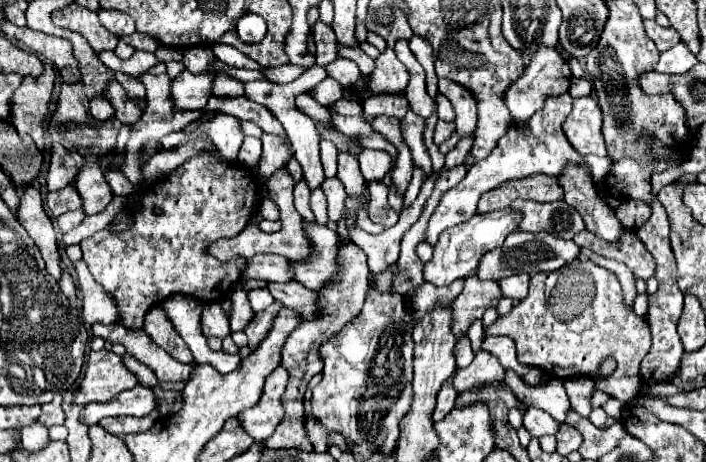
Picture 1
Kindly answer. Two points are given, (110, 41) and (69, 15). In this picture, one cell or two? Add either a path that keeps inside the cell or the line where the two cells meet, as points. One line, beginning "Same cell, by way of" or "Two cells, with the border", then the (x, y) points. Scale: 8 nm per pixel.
Same cell, by way of (107, 45)

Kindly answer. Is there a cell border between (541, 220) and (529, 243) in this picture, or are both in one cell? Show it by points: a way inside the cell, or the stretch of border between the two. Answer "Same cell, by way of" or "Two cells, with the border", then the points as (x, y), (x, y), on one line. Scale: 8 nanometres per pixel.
Two cells, with the border (518, 229), (524, 232), (533, 233), (547, 232), (548, 234), (556, 235), (556, 238), (563, 238), (564, 240), (573, 240)

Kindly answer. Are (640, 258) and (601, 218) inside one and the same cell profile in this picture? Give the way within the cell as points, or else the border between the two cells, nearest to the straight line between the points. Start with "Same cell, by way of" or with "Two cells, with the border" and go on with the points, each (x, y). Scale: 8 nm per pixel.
Two cells, with the border (585, 231), (592, 232), (592, 234), (596, 234), (597, 237), (603, 238), (605, 241), (617, 242), (619, 241), (620, 234), (623, 233), (623, 226)

